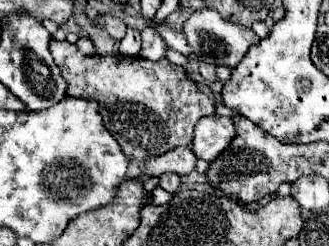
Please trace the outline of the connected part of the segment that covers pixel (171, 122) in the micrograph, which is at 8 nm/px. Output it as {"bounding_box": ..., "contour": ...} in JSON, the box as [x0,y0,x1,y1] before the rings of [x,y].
{"bounding_box":[49,38,213,158],"contour":[[[51,38],[49,50],[55,58],[55,64],[61,68],[61,76],[67,82],[67,96],[83,98],[83,100],[95,100],[99,104],[99,114],[103,118],[103,124],[111,132],[111,136],[121,144],[127,158],[153,158],[161,156],[177,146],[191,146],[193,142],[193,128],[199,122],[199,118],[213,114],[213,102],[197,90],[195,82],[187,78],[185,70],[177,64],[171,64],[167,58],[151,62],[139,56],[97,56],[89,58],[75,44],[59,42]]]}

